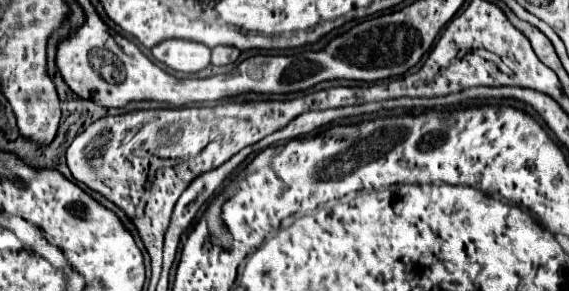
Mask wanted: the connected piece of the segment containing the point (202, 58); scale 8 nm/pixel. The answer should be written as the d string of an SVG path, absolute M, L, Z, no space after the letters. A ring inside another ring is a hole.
M183 39L163 41L157 47L153 47L151 53L157 61L181 73L199 73L209 65L211 59L209 47L193 41L183 41Z

